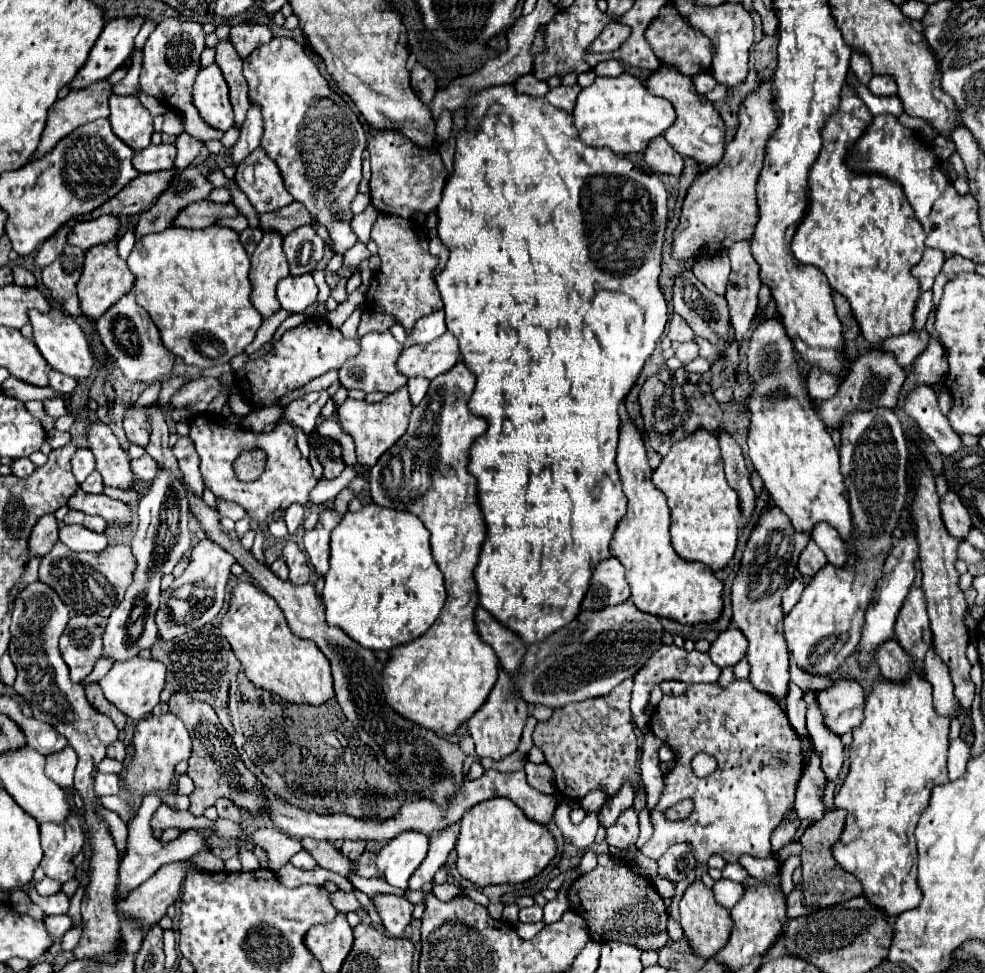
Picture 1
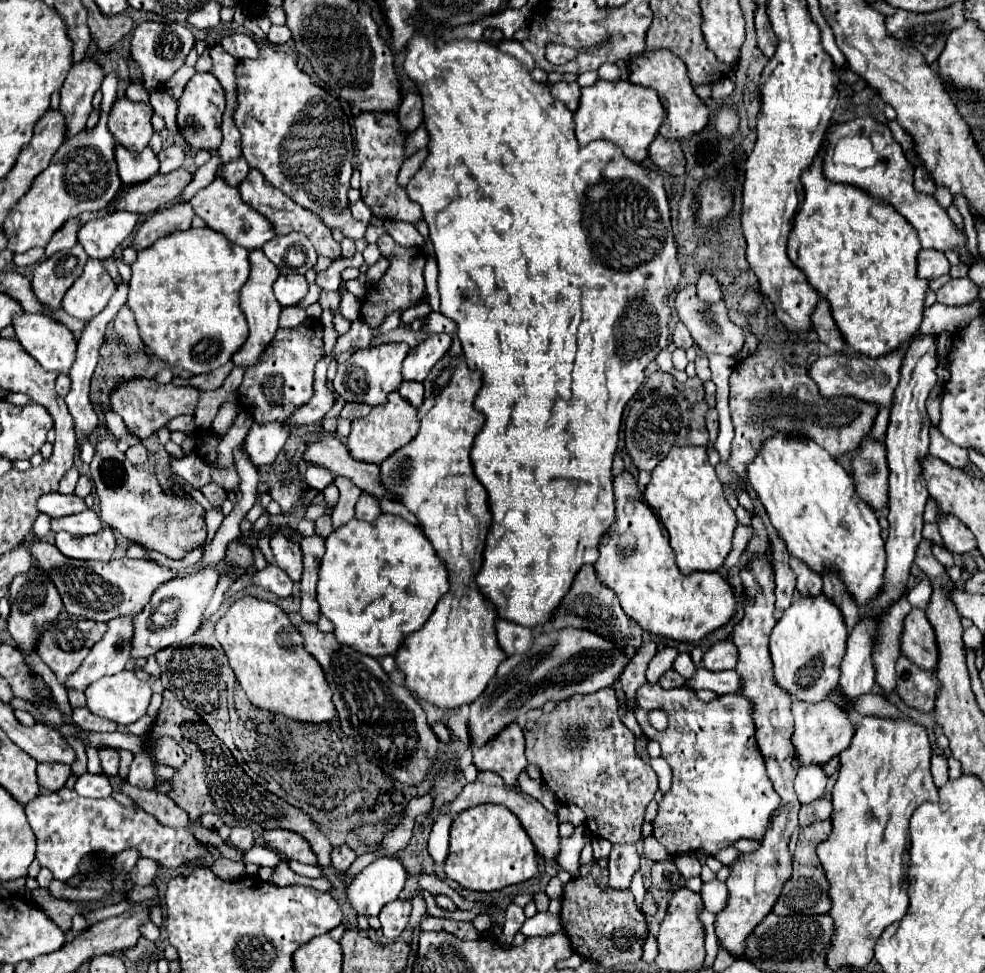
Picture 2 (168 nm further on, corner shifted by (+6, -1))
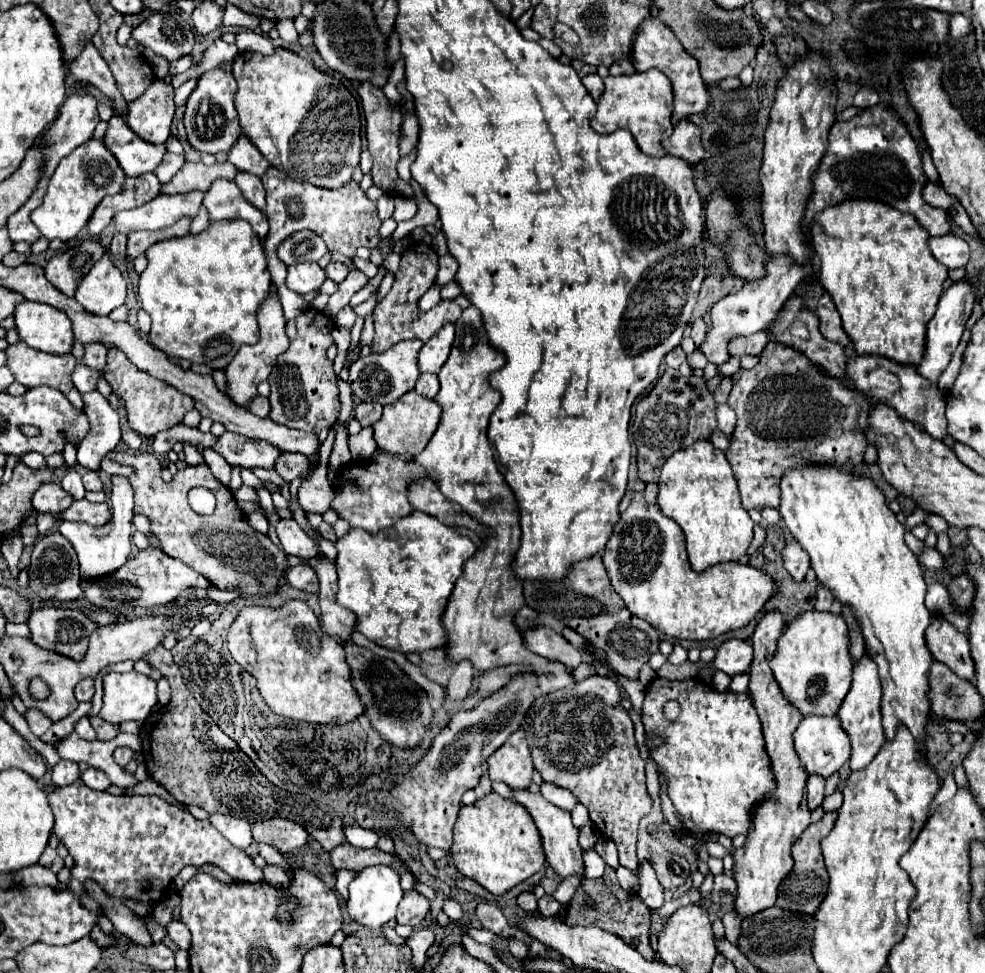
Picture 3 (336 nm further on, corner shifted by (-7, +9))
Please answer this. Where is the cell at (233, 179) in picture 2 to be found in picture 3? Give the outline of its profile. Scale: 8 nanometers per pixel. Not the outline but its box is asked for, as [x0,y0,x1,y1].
[235,172,265,212]

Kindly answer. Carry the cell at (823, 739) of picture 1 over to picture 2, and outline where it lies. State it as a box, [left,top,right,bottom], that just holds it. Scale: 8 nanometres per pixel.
[794,764,828,804]

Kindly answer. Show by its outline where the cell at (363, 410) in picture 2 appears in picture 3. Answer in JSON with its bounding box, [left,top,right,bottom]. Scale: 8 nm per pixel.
[353,402,383,428]

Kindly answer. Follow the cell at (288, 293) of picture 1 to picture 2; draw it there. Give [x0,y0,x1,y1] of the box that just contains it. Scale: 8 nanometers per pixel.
[274,274,308,308]

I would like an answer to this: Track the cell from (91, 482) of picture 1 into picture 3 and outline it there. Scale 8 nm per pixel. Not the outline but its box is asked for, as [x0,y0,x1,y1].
[83,472,103,492]

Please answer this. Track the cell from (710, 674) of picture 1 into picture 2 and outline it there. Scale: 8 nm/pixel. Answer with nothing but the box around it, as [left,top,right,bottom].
[672,652,696,680]

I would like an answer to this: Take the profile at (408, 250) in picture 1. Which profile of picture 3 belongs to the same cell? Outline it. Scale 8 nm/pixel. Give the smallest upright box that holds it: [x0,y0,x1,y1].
[371,242,437,354]

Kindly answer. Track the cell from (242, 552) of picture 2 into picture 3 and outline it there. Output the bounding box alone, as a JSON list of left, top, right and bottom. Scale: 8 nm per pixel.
[111,452,287,598]

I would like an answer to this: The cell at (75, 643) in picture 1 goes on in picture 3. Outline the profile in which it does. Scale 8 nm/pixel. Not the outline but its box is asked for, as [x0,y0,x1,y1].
[27,606,97,660]

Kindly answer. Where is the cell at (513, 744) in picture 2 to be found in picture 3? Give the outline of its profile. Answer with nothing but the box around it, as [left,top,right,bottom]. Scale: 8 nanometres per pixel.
[487,730,533,788]

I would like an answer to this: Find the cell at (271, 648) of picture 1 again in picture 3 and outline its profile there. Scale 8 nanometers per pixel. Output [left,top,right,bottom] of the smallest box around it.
[229,600,365,726]

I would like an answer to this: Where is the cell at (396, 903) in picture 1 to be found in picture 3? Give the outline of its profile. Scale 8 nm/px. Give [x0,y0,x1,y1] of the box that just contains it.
[397,890,429,926]

